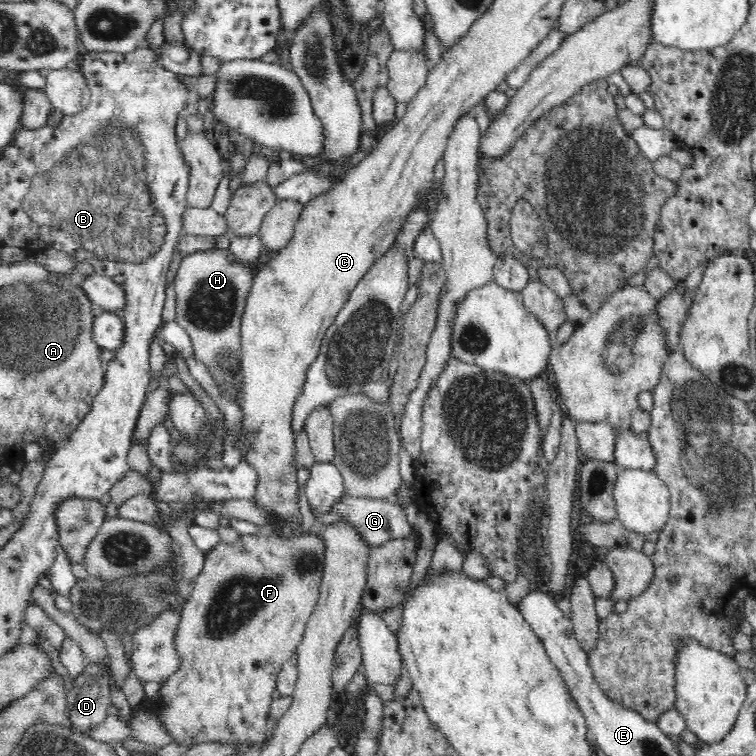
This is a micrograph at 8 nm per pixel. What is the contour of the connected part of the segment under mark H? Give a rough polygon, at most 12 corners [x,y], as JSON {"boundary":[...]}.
{"boundary":[[228,250],[184,257],[175,321],[210,368],[241,349],[252,270]]}

